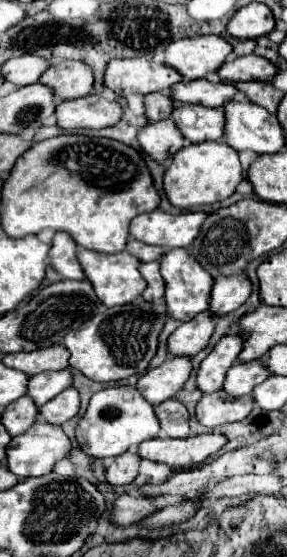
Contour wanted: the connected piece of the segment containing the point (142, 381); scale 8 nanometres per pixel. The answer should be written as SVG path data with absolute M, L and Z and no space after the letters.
M169 356L161 366L149 370L135 384L151 404L175 398L193 372L191 356Z

